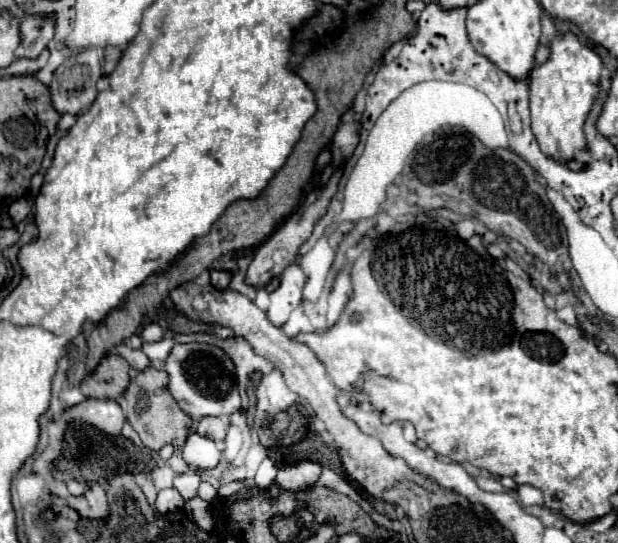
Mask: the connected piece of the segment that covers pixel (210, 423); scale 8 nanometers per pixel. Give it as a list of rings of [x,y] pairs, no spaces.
[[[205,416],[197,424],[197,432],[211,440],[223,440],[227,434],[227,420],[217,416]]]

